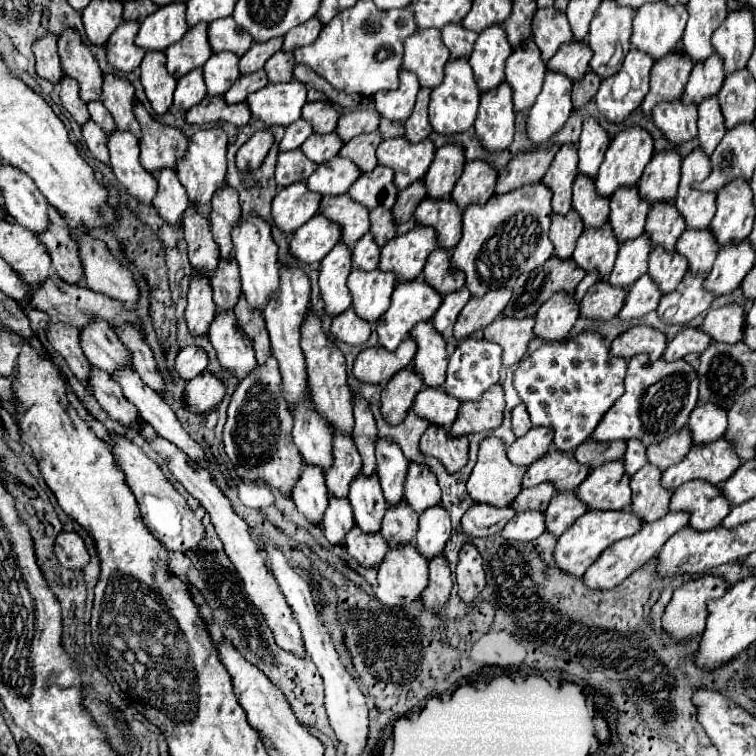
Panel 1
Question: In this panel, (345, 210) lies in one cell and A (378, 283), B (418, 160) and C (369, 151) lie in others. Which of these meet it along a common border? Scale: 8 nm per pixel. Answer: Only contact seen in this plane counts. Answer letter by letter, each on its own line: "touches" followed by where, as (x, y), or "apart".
A: apart
B: apart
C: apart

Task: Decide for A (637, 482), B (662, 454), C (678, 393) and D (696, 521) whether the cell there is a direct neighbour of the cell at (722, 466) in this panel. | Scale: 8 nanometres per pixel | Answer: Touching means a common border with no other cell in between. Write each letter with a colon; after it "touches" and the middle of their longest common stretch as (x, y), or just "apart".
A: touches (662, 484)
B: touches (680, 460)
C: apart
D: touches (696, 479)

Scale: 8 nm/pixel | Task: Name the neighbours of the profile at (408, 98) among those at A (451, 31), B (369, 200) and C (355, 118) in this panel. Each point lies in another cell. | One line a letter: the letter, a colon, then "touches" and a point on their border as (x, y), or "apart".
A: apart
B: apart
C: touches (378, 112)

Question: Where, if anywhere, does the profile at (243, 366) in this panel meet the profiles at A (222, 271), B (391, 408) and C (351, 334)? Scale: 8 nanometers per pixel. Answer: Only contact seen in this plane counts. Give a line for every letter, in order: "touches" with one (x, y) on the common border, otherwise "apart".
A: touches (224, 310)
B: apart
C: apart

